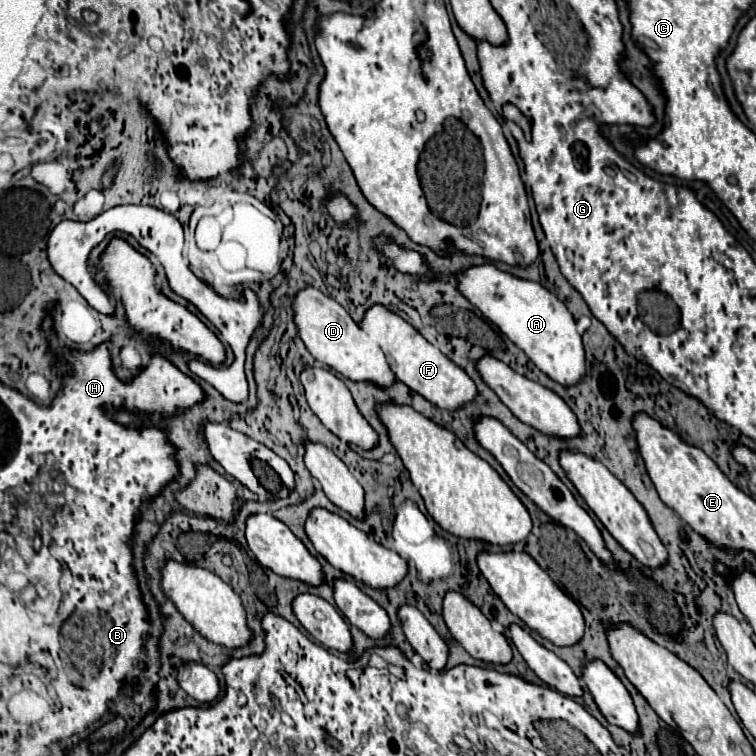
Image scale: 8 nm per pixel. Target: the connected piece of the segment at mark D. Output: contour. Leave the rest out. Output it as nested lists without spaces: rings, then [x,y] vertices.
[[[305,287],[297,293],[293,309],[299,337],[317,361],[329,365],[351,381],[369,381],[381,389],[387,389],[395,383],[395,373],[387,363],[387,355],[361,331],[361,327],[337,301],[333,301],[315,287]]]

